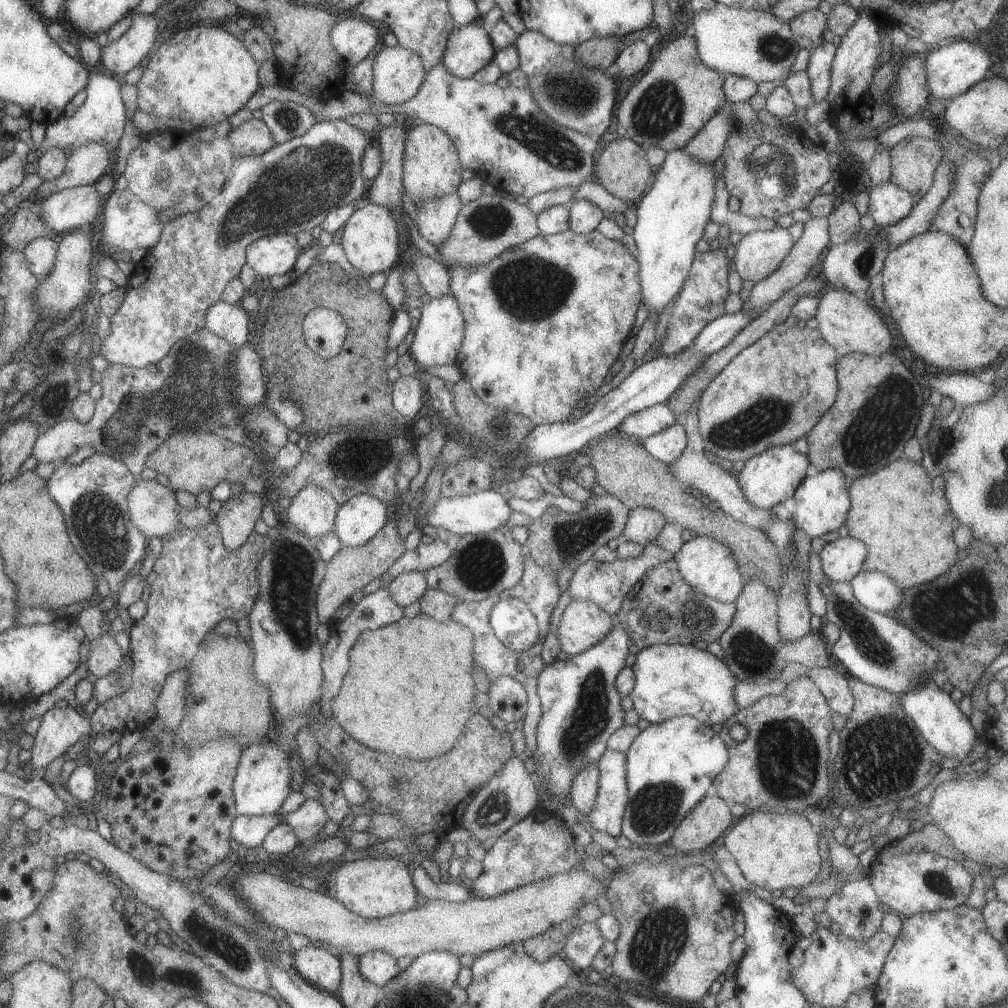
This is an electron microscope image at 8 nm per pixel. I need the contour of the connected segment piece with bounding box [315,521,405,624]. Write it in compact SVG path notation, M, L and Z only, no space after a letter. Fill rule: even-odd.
M387 521L380 532L366 544L357 547L343 546L331 560L326 562L323 580L317 586L315 609L319 623L332 620L334 612L346 599L369 582L379 579L405 552L404 539L397 532L396 522Z

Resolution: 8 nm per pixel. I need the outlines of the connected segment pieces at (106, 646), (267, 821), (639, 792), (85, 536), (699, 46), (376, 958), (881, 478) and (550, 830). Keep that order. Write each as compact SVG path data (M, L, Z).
M107 629L89 642L87 670L97 678L107 676L118 670L122 664L121 650L114 640L113 633Z
M279 812L265 816L236 815L230 829L233 838L241 850L259 847L267 832L281 822Z
M686 715L649 724L635 736L625 754L628 798L620 834L641 848L658 847L670 840L687 812L711 792L715 776L728 762L727 748L718 734Z
M93 452L79 465L66 461L56 464L45 484L50 498L63 512L67 536L73 548L93 577L105 580L111 592L122 587L123 580L138 568L147 552L148 539L127 516L127 492L135 486L137 478L137 471L125 461Z
M717 3L709 10L694 12L692 38L699 59L707 68L726 76L747 78L755 84L787 78L800 50L788 24L771 12L729 8Z
M369 952L358 957L357 970L359 976L367 982L382 988L399 972L396 959L391 958L387 952Z
M902 456L882 470L854 479L847 488L850 506L845 525L847 525L848 536L863 542L866 546L867 556L861 564L862 570L887 574L901 590L937 578L939 574L947 572L957 558L958 549L952 538L954 531L947 514L941 514L941 518L937 514L931 514L931 504L927 500L929 486L931 480L927 478L923 466Z
M538 805L523 820L519 820L507 832L503 832L503 835L497 837L493 846L485 851L485 857L481 862L483 868L481 868L481 874L472 882L471 895L489 898L527 884L541 882L541 880L547 880L549 876L570 872L576 864L576 860L574 840L563 820L559 818L558 814L547 812Z

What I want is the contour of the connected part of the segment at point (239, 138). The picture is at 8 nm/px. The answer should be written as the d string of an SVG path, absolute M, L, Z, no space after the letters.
M261 118L242 123L240 127L232 129L227 138L233 145L236 157L261 156L275 146Z

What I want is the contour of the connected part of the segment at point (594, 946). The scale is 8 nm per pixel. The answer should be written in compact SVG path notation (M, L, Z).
M584 922L572 928L563 946L565 961L578 973L591 969L593 958L606 941L593 922Z

